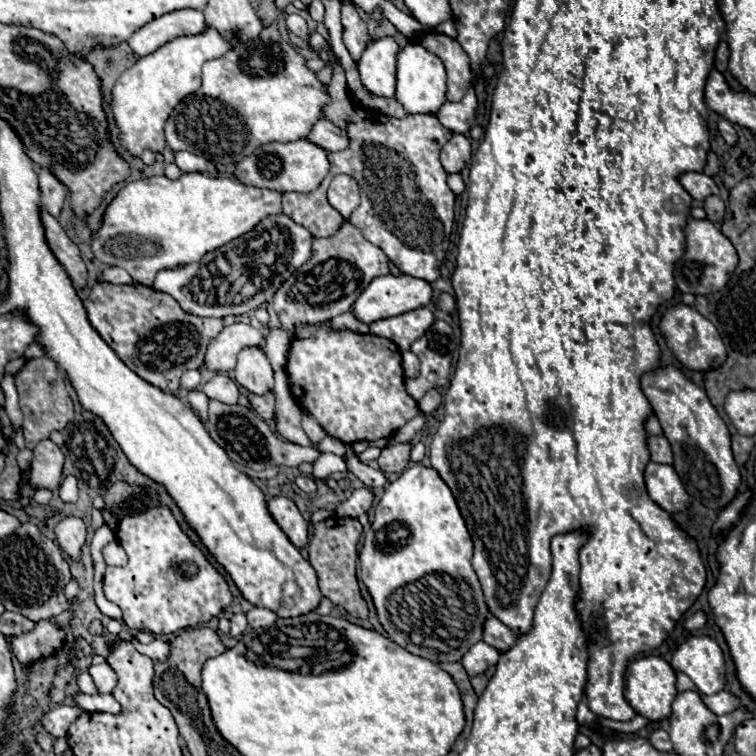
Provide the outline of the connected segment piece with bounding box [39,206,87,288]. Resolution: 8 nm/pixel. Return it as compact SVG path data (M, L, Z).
M41 206L39 212L41 212L43 228L45 228L45 240L47 240L49 248L51 248L51 252L61 262L61 266L67 270L73 284L83 288L87 284L87 268L85 268L85 264L83 264L83 260L79 256L77 246L67 238L67 234L59 226L59 222L43 206Z

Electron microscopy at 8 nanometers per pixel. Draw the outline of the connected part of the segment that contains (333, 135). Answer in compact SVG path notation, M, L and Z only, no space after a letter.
M325 118L313 126L307 140L311 140L313 144L317 144L329 152L339 152L349 146L349 136L345 136L345 130L337 128L333 122L329 122Z

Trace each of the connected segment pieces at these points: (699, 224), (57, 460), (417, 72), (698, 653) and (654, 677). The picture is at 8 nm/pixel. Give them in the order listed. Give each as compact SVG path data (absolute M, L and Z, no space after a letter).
M689 218L687 226L685 226L685 236L687 236L687 248L683 258L675 264L675 284L681 292L689 292L689 294L709 294L715 290L721 290L729 276L733 274L739 258L737 252L733 248L733 244L721 234L719 228L715 228L713 222L705 220L693 220Z
M41 440L33 450L29 482L33 488L57 490L61 484L63 470L63 452L51 440Z
M409 42L399 54L397 54L397 94L395 98L403 104L403 108L409 114L435 114L445 98L445 80L447 72L443 66L443 60L429 52L419 42Z
M689 636L675 650L671 666L685 672L701 694L715 694L725 686L723 652L709 636Z
M659 656L635 658L625 670L625 698L635 708L637 714L649 720L661 720L671 714L671 702L677 696L675 670Z

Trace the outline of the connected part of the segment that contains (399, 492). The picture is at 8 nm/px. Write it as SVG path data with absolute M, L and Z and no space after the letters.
M413 464L385 488L381 502L375 508L371 530L365 534L361 560L361 580L367 586L377 618L389 638L411 654L431 662L457 662L463 654L481 640L483 622L487 618L487 604L483 600L481 584L471 568L473 542L461 518L457 502L433 468Z

